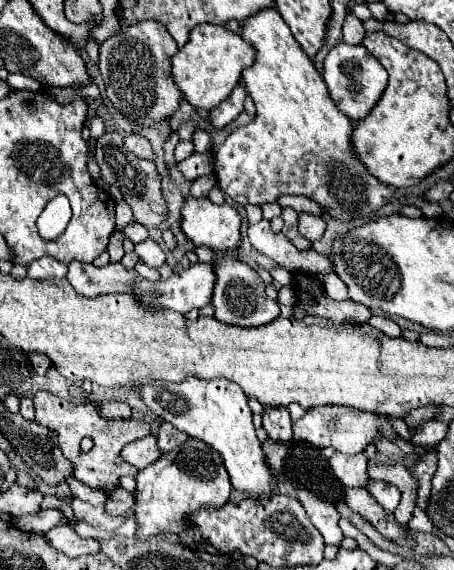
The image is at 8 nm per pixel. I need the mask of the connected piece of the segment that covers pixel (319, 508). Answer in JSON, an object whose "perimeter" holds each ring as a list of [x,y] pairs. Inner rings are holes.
{"perimeter":[[[297,489],[297,499],[301,501],[301,505],[305,507],[309,519],[313,521],[313,525],[321,531],[323,539],[325,539],[325,545],[335,545],[335,547],[341,547],[341,541],[343,541],[343,531],[339,527],[339,519],[341,515],[337,513],[335,505],[329,505],[313,495],[309,495],[309,491],[301,491]]]}

